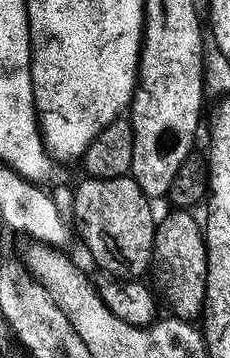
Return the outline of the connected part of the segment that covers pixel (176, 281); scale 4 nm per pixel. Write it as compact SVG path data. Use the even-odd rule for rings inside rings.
M176 210L173 215L169 216L167 220L160 222L157 227L157 234L155 237L155 254L153 256L153 272L155 271L155 283L154 286L158 288L158 290L161 292L163 290L162 298L165 300L167 298L167 303L169 306L172 307L174 314L178 316L178 318L195 321L198 320L198 315L202 313L204 314L205 308L207 307L207 235L205 234L204 228L203 231L201 228L199 228L199 223L197 220L194 219L192 212L190 210Z

